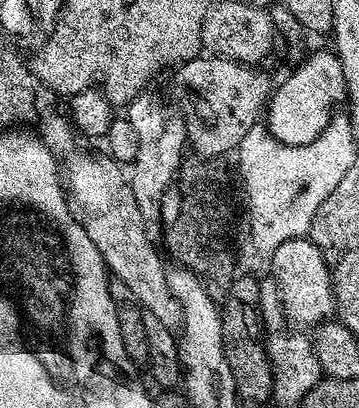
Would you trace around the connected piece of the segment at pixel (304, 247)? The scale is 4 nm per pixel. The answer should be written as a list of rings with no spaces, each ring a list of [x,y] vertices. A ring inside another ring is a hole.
[[[309,237],[285,241],[269,257],[283,311],[296,328],[315,329],[336,314],[333,271],[329,263],[327,267],[327,259],[328,256]]]

